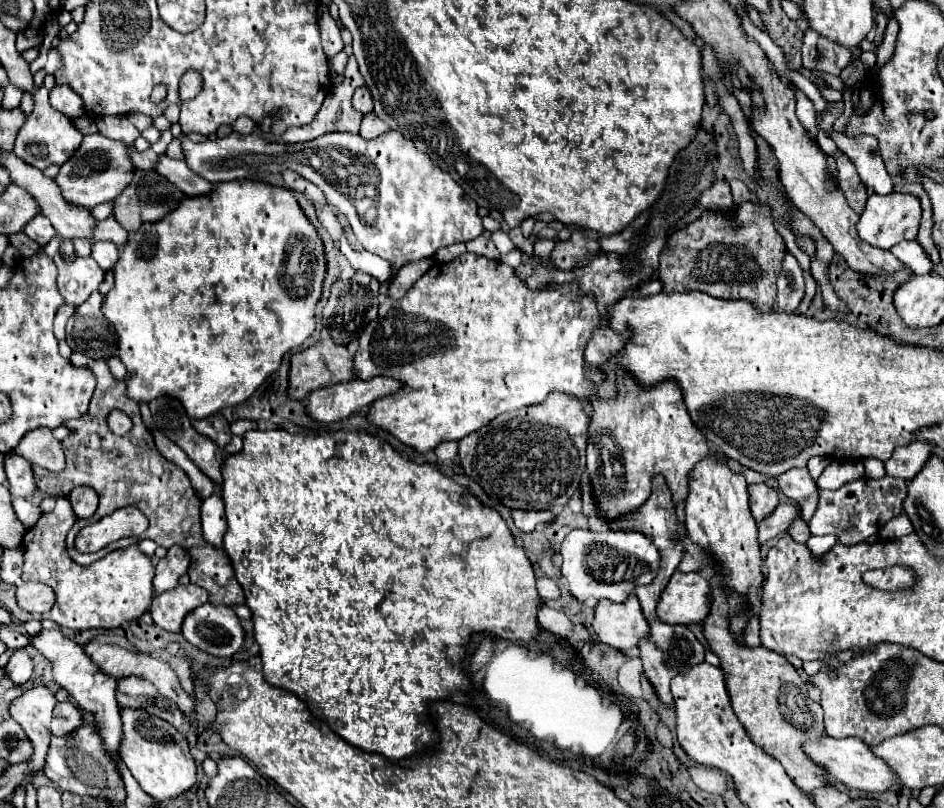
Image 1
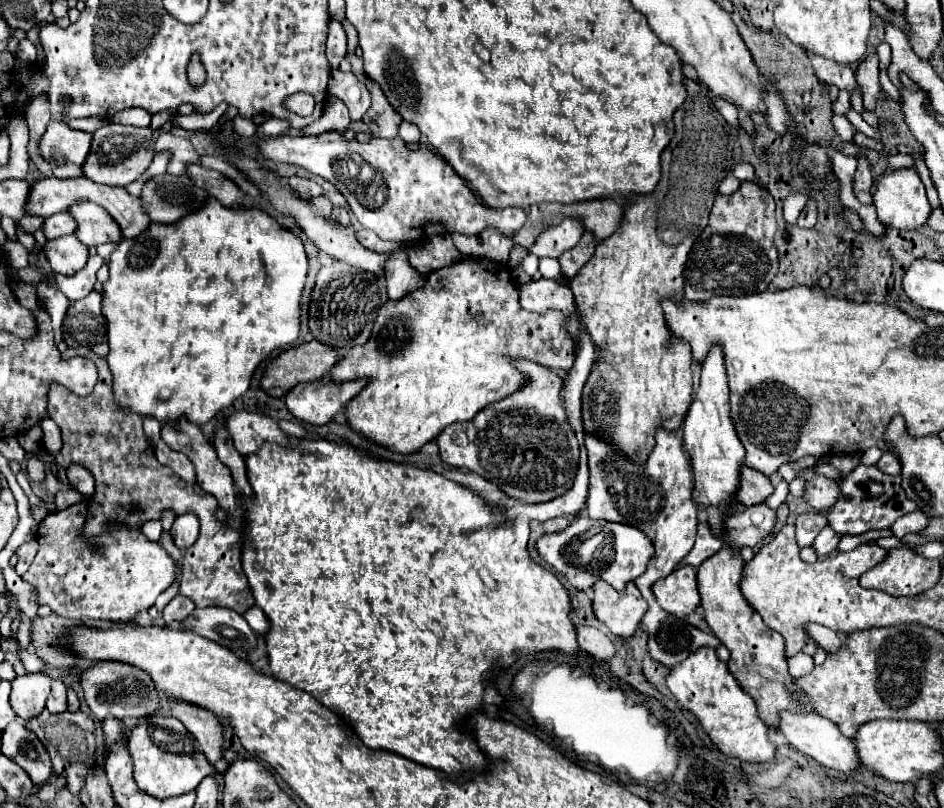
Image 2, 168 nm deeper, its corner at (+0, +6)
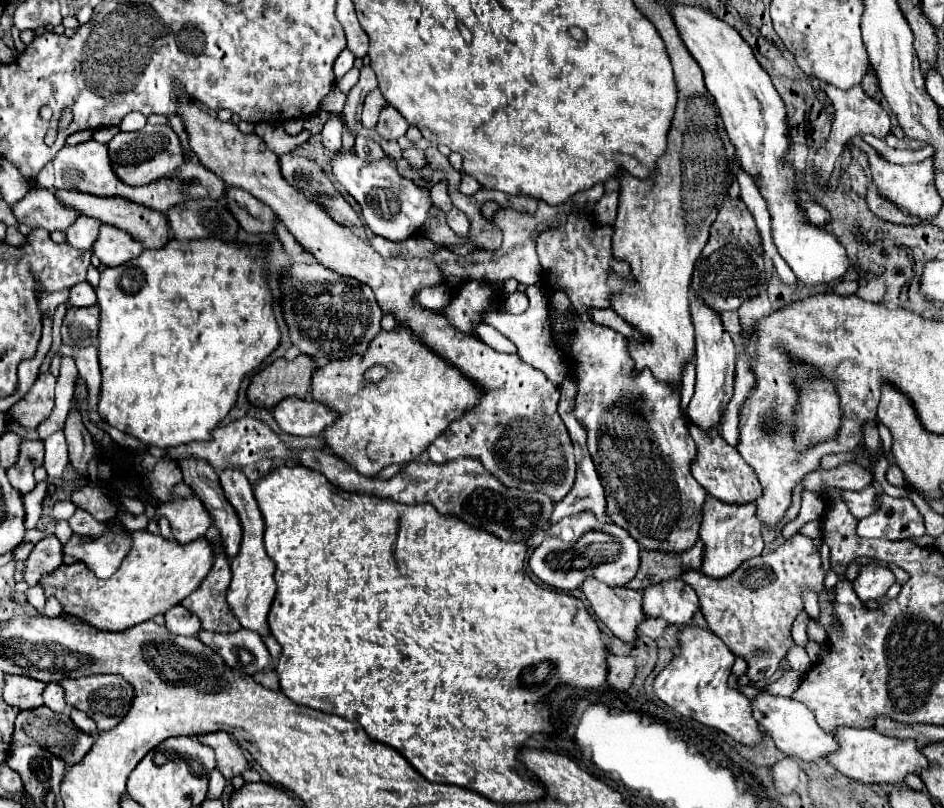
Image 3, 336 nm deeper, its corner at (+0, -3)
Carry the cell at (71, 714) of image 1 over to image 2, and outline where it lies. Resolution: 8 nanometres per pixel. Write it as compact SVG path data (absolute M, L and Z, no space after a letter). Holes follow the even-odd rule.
M51 680L51 694L47 698L47 708L51 714L61 714L67 710L67 686L61 680Z

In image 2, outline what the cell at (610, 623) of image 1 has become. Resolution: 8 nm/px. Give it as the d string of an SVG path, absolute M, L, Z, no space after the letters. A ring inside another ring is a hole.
M597 580L593 584L593 612L613 634L617 636L633 636L643 614L647 612L647 602L633 582L625 586L625 590L615 590L605 580Z

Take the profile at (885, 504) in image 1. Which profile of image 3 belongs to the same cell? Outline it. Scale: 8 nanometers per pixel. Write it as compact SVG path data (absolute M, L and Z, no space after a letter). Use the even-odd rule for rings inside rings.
M887 493L877 495L877 511L859 519L859 537L879 537L889 541L901 541L909 537L923 537L925 523L911 499L889 497Z

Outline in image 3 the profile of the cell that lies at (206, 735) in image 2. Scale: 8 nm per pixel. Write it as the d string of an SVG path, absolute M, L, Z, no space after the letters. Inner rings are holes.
M225 731L203 733L197 739L215 751L217 769L221 771L221 775L225 775L225 779L231 779L233 775L241 775L245 769L249 769L249 763L243 757L239 745Z

